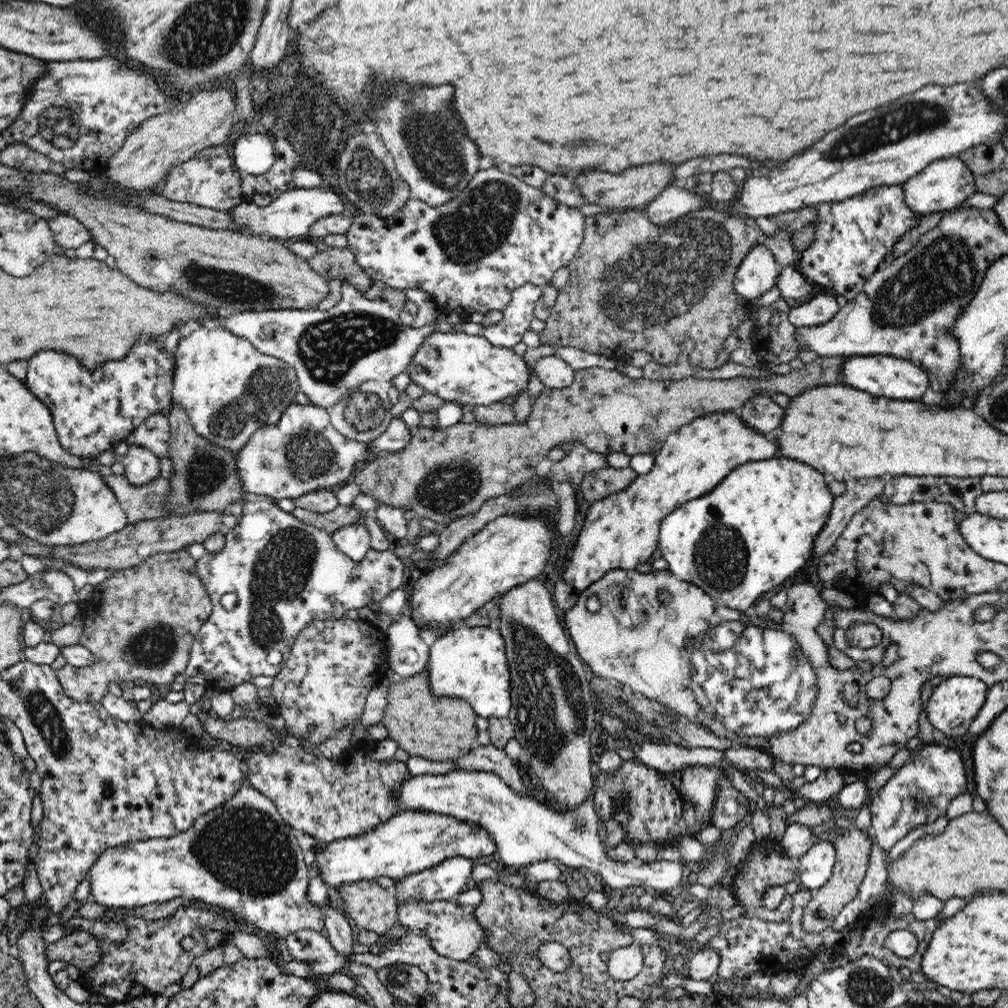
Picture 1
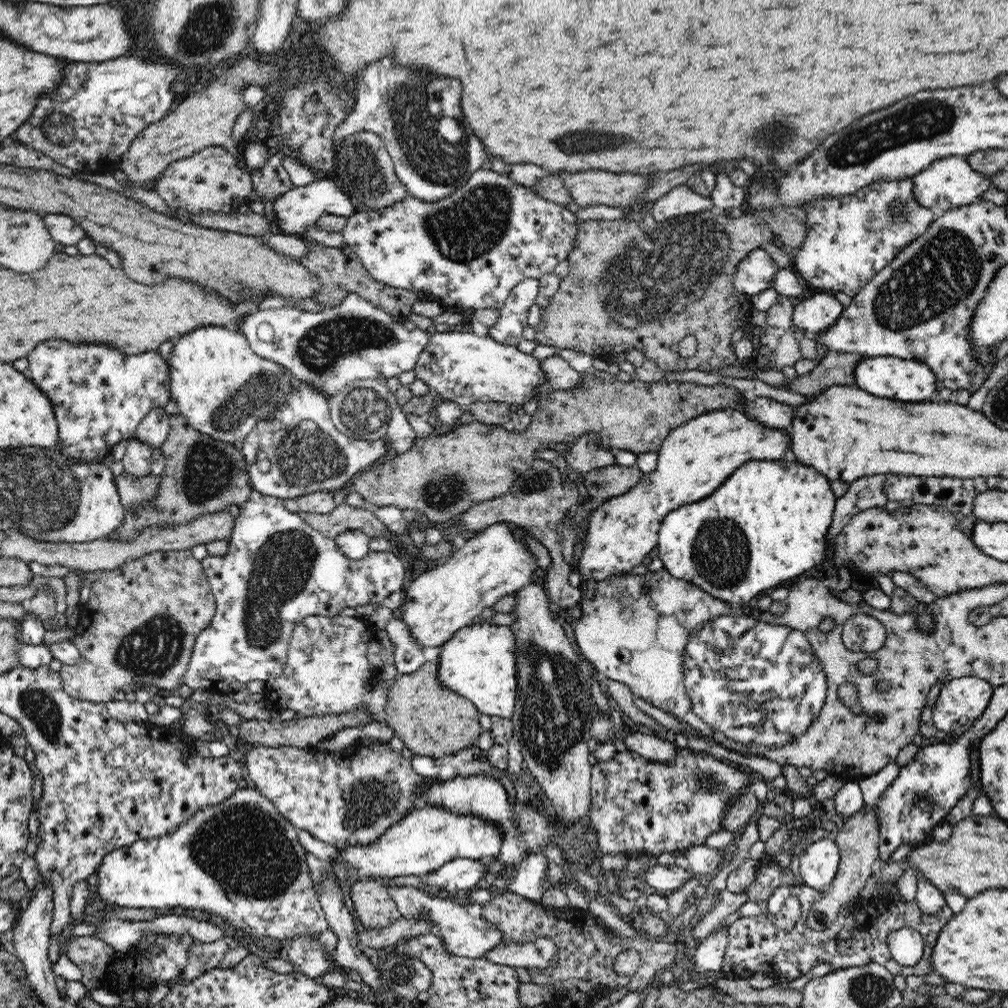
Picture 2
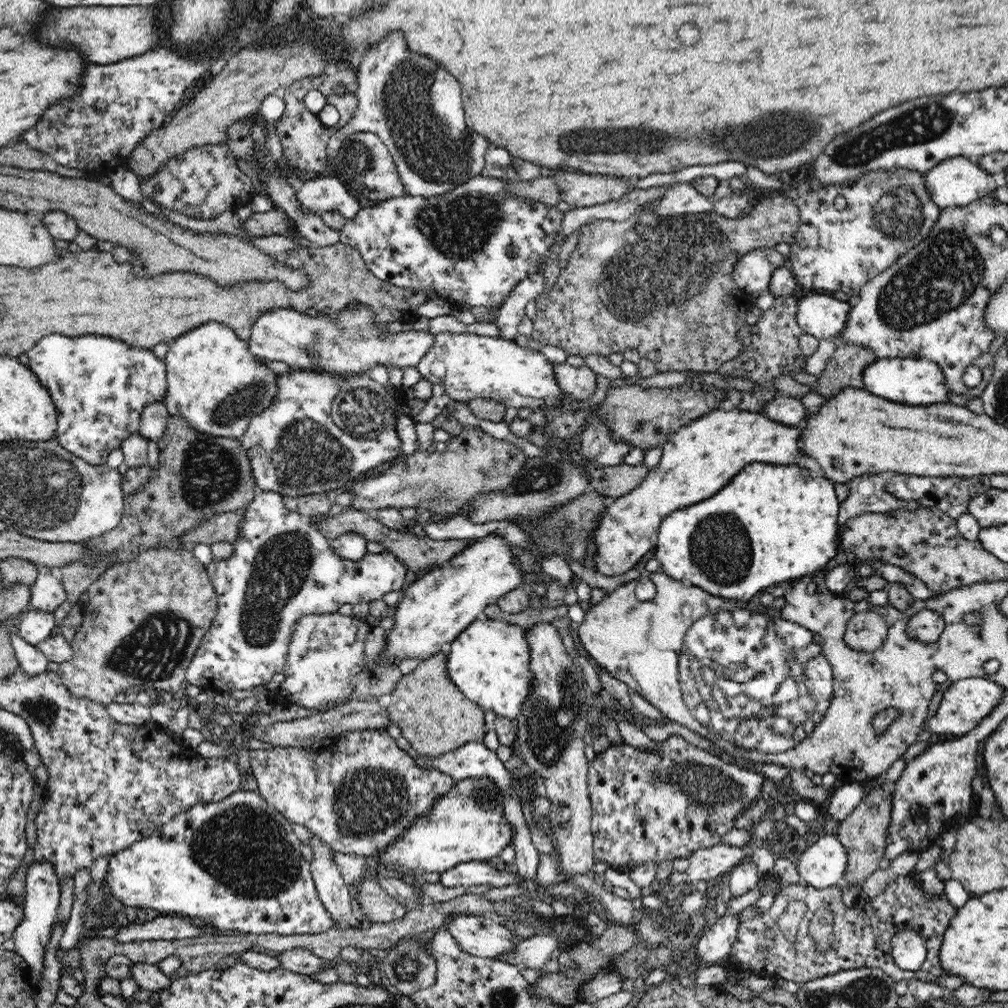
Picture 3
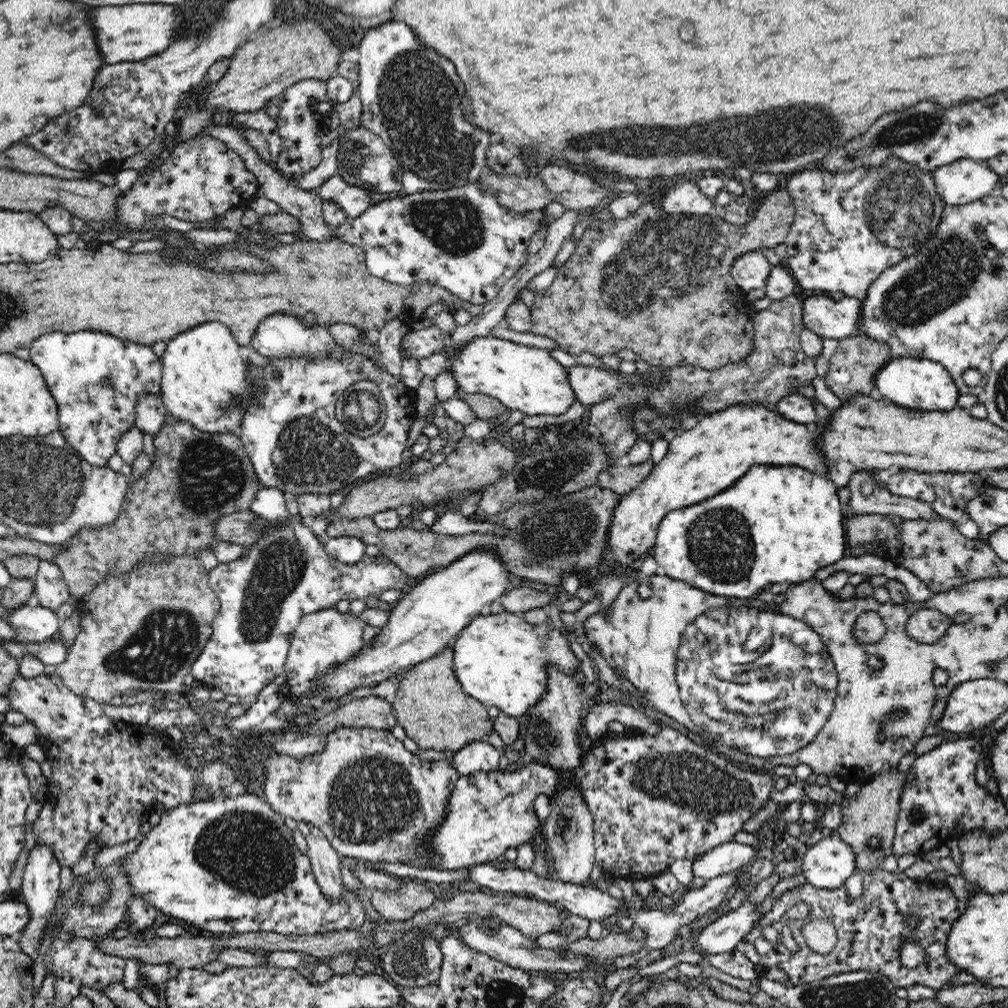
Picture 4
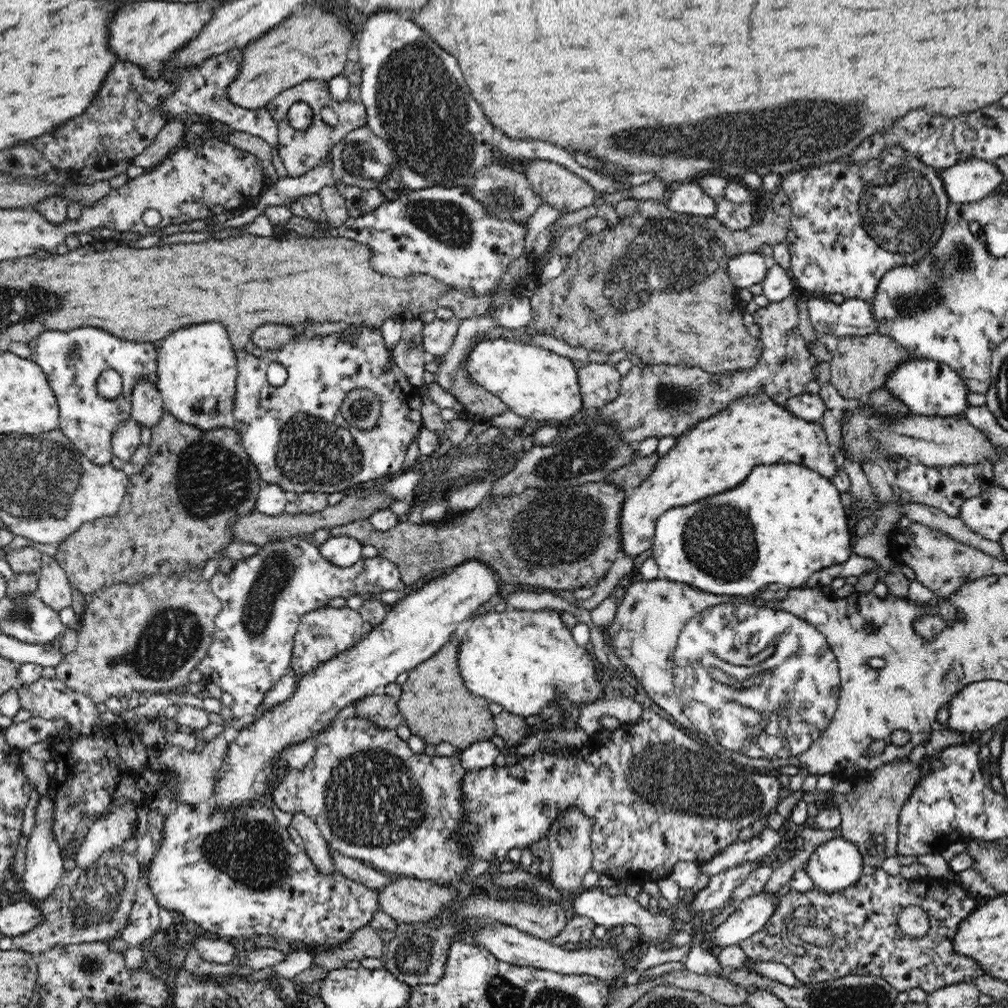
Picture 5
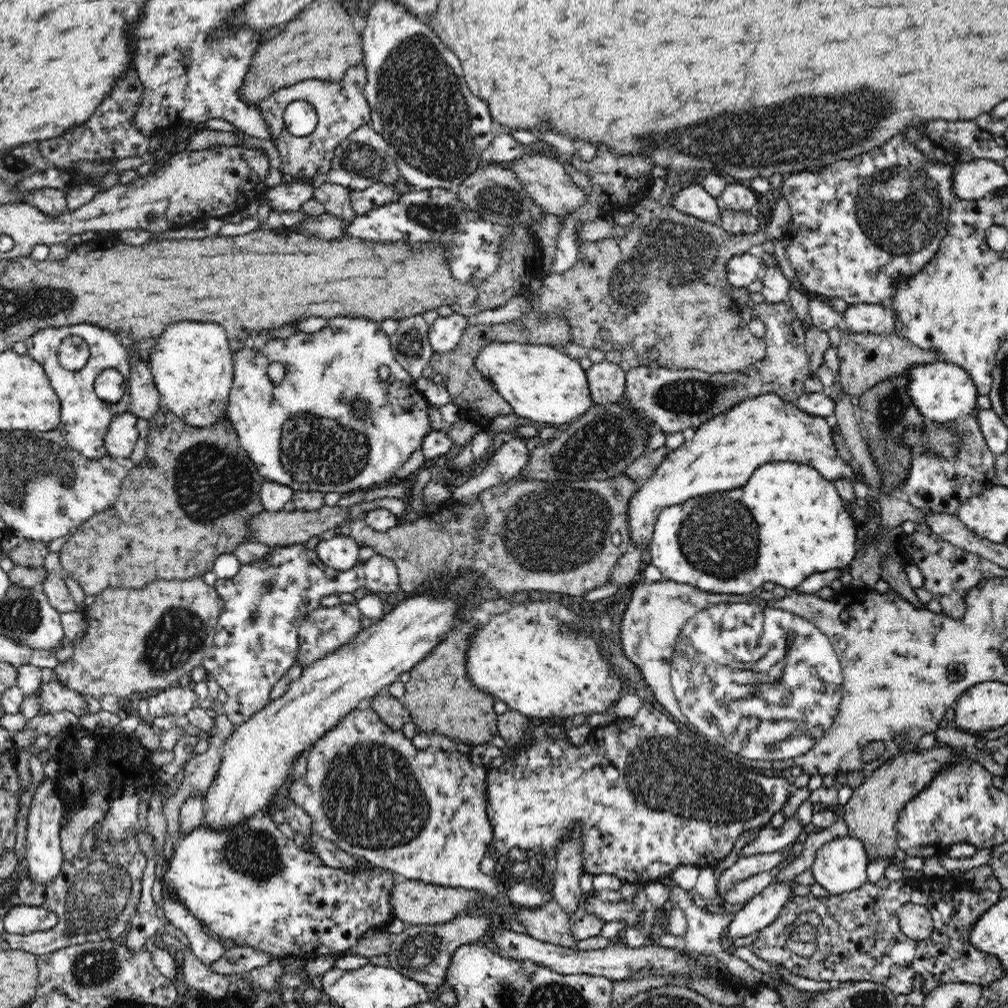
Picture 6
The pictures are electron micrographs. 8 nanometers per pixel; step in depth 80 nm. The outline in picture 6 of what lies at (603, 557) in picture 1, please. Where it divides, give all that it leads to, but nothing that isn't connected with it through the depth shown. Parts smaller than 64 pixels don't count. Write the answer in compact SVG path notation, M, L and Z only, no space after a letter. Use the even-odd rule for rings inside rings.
M766 393L754 398L748 398L738 402L722 414L718 414L700 424L695 429L692 440L684 441L684 444L676 450L670 451L665 460L658 465L652 476L640 487L628 500L628 529L630 529L630 543L632 547L648 550L653 537L653 527L658 515L670 506L682 504L698 496L710 494L710 492L724 492L732 488L740 488L748 482L752 472L756 468L769 463L799 463L815 468L826 480L835 481L840 478L848 482L848 490L860 498L869 497L868 485L865 481L856 481L854 469L850 467L836 452L832 444L830 426L825 418L806 414L806 411L798 409L793 402L783 401L776 393Z

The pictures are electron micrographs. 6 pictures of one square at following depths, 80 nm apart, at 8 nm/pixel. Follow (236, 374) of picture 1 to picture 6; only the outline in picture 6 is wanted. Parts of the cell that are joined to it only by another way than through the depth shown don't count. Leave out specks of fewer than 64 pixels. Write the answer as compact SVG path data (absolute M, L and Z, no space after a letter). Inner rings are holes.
M186 321L178 322L158 338L149 360L149 369L160 393L161 404L168 407L178 418L195 427L207 427L227 418L229 392L233 385L233 353L229 347L227 332L218 324L208 322Z

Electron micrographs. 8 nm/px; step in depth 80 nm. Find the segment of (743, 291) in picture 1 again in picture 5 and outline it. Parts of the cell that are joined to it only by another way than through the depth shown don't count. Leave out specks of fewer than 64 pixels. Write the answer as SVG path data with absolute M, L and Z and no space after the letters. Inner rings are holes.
M743 253L727 264L729 278L739 289L761 284L767 275L765 257L757 253Z

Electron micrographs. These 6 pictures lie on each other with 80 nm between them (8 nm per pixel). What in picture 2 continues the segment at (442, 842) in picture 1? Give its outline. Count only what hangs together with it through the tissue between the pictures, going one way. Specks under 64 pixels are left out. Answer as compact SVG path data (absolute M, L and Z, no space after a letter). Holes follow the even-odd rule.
M421 805L421 808L406 812L396 824L386 828L378 836L378 840L370 844L336 848L336 856L324 864L325 874L336 882L424 876L454 858L471 858L485 862L497 858L501 841L502 833L492 821Z

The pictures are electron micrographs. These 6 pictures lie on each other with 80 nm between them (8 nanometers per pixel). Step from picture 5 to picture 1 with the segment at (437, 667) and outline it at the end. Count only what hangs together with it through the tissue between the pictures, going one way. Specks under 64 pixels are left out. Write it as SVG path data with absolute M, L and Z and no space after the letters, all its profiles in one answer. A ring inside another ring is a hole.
M424 669L420 674L412 678L398 678L388 690L388 701L381 721L388 738L397 744L397 748L404 750L408 756L419 756L434 762L452 761L466 754L468 750L478 746L478 728L476 726L476 713L464 700L458 698L435 698L429 684L428 670Z

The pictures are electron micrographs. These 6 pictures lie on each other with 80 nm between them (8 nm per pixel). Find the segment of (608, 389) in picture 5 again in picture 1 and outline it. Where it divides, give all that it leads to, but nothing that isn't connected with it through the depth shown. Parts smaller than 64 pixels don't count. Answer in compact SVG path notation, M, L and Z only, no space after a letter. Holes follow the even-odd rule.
M556 354L539 358L532 370L544 386L560 391L567 391L574 380L574 369Z

